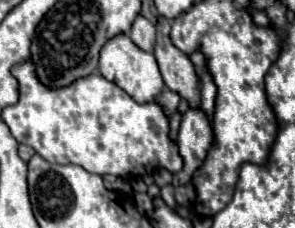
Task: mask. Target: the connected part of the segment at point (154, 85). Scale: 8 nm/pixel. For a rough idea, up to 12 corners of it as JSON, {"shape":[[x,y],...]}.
{"shape":[[126,35],[100,51],[98,71],[140,103],[164,89],[156,57]]}

